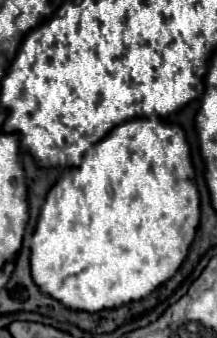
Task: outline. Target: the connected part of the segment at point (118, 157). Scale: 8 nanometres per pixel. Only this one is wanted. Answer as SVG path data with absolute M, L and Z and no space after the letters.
M133 119L127 121L119 127L115 127L105 139L101 139L97 145L93 145L93 149L89 149L89 153L85 153L81 165L77 169L65 169L65 173L61 175L61 179L53 185L53 189L49 191L45 205L41 209L35 233L31 237L31 277L35 281L35 285L39 287L39 291L43 295L49 295L53 299L57 299L59 303L63 303L67 309L73 311L87 311L87 313L97 313L103 309L117 309L125 303L131 301L139 301L143 297L147 297L151 291L155 291L159 285L163 285L165 281L169 281L175 271L181 267L191 241L194 241L195 234L200 223L199 195L193 183L193 167L189 161L189 145L185 141L185 133L181 127L177 125L169 125L163 119Z

